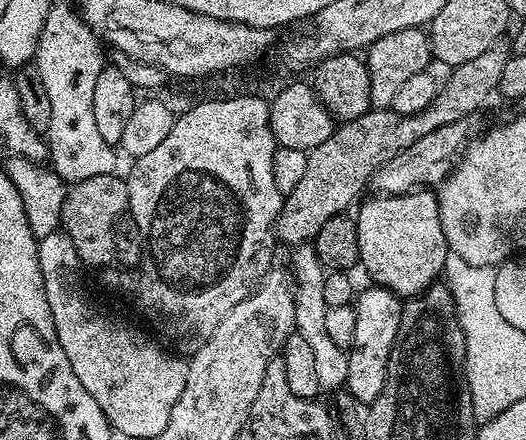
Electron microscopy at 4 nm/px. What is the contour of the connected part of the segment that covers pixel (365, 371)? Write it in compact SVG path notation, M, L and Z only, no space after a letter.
M370 287L358 294L353 302L357 315L357 331L353 331L353 343L347 354L349 375L345 386L346 392L368 403L376 401L385 387L385 375L389 367L389 355L397 339L397 327L401 319L404 302L396 293L388 289Z

